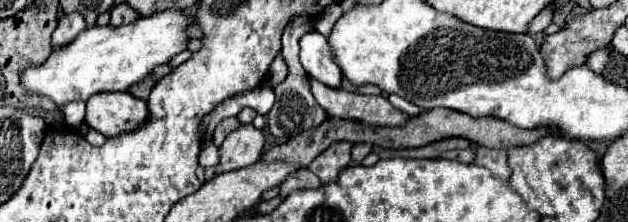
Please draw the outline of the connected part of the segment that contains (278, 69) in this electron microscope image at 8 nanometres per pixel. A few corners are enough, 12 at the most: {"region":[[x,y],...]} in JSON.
{"region":[[280,55],[272,61],[268,85],[284,81],[288,69]]}

